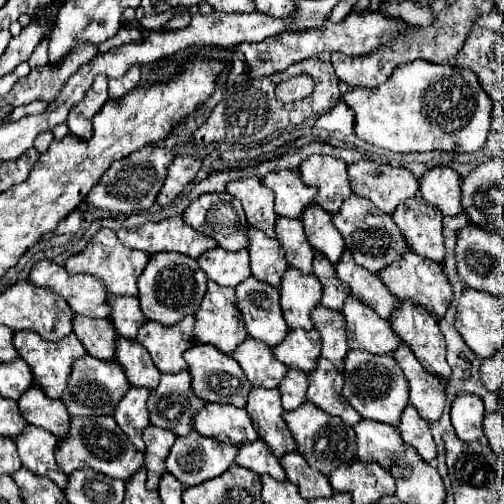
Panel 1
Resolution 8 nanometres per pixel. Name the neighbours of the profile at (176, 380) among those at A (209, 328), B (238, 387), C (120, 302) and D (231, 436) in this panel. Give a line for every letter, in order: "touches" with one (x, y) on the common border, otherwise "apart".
A: apart
B: touches (191, 387)
C: apart
D: touches (194, 416)

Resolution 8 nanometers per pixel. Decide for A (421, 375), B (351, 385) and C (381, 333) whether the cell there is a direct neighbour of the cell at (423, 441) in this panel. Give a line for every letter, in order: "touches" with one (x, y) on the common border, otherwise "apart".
A: touches (418, 412)
B: touches (401, 414)
C: apart

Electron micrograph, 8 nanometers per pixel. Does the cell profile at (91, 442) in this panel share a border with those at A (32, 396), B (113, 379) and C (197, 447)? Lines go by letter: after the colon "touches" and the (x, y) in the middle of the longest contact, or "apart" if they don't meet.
A: touches (68, 429)
B: touches (91, 415)
C: apart

